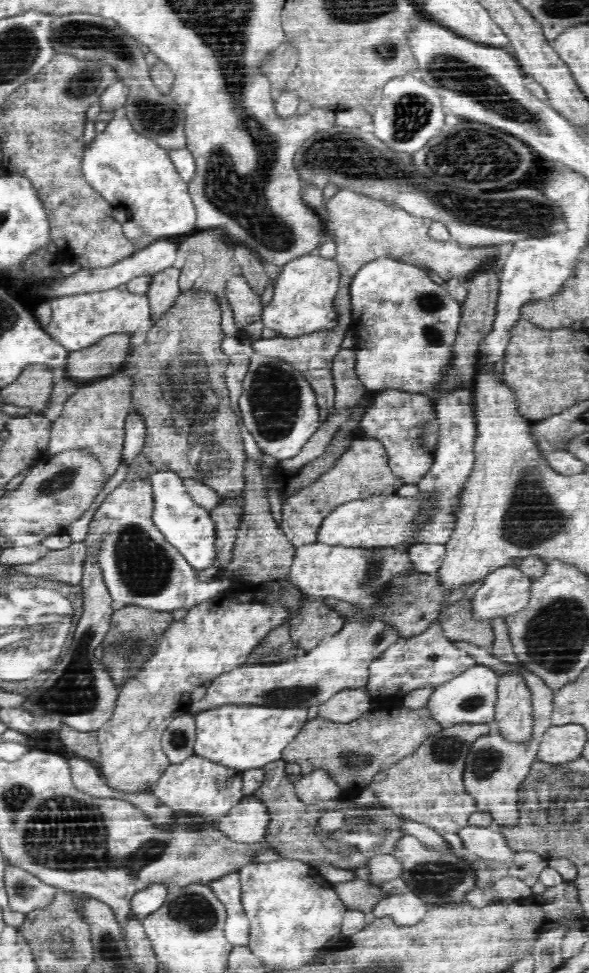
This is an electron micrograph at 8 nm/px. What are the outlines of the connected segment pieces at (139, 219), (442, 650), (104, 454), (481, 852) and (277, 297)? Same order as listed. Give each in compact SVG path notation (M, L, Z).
M123 113L115 114L107 122L105 130L85 145L81 158L81 169L87 183L101 194L114 208L123 211L126 219L139 226L140 236L135 239L135 252L145 249L163 237L180 238L196 231L197 208L191 200L188 183L179 175L170 159L169 150L157 142L138 134Z
M436 618L422 634L412 638L399 638L398 642L389 646L379 657L375 657L370 664L369 681L364 687L373 700L394 696L398 701L411 690L428 685L436 688L474 665L476 661L472 655L456 647L453 641L444 636L439 619Z
M122 372L80 385L79 390L62 405L62 415L52 424L48 456L77 449L98 459L102 465L104 481L113 477L124 464L121 459L126 440L124 426L126 418L133 412L131 386L131 378Z
M470 824L458 832L464 848L485 863L490 861L506 862L512 866L511 860L517 851L512 850L499 829L494 827L476 827Z
M317 252L299 256L283 265L273 286L272 298L261 313L264 327L275 330L278 335L290 337L334 327L336 314L333 302L339 289L339 275L338 263Z

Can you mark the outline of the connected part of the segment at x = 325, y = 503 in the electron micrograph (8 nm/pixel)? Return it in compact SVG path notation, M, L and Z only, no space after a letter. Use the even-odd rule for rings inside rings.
M365 437L353 442L349 450L339 459L337 465L321 474L316 482L298 490L282 505L280 529L287 541L297 549L317 541L322 522L337 506L372 495L393 494L402 486L402 479L393 473L389 459L380 440Z

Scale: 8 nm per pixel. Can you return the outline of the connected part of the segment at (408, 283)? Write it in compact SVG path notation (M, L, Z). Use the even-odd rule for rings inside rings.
M382 257L367 262L353 276L353 281L350 284L350 304L353 306L353 317L351 318L350 329L354 332L358 378L362 381L362 385L368 392L382 391L385 389L395 389L404 392L417 393L420 395L429 395L434 392L436 383L447 372L451 362L451 345L455 341L455 335L458 334L459 320L461 315L461 302L452 300L448 294L448 289L445 284L438 285L433 282L424 268L418 267L413 263L405 263L398 259L390 257Z

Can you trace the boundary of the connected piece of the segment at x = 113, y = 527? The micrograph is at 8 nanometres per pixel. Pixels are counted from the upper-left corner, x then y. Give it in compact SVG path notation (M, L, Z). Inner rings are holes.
M132 477L108 494L94 512L91 530L84 542L86 550L92 545L98 545L100 549L96 561L102 567L102 577L112 600L172 613L177 608L192 610L210 595L233 586L233 582L228 580L198 581L197 570L154 525L153 510L151 482Z

